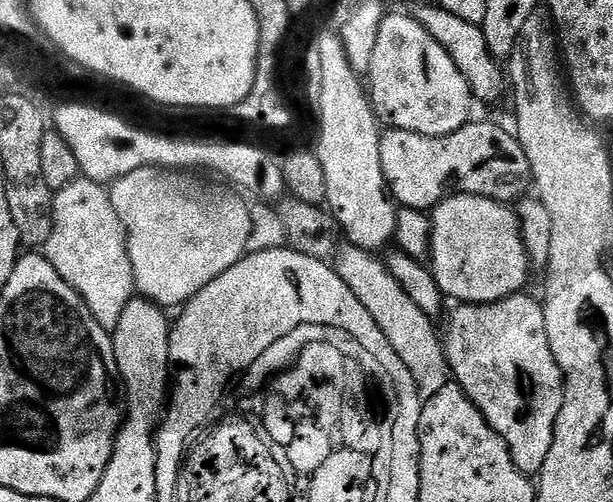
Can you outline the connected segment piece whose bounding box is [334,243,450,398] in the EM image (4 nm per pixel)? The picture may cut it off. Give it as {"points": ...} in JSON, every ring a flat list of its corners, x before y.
{"points":[[345,243,336,249,334,267,338,278,342,278,342,282,354,290,354,298,358,298,358,302,366,306,370,318,378,322,380,335,386,338,386,342,390,342,390,346,394,346,394,354,398,354,398,358,402,358,406,365,406,370,410,370,421,397,438,394,442,386,450,383,450,369,441,333,438,328,436,332,432,325,435,324,433,317,425,314,422,306,418,306,418,302,412,301,406,290,398,286,398,278,390,274,387,263,379,255]]}

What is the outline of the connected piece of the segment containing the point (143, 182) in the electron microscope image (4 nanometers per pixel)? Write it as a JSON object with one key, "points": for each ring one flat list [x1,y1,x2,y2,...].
{"points":[[143,168,134,170,134,174,126,174,110,188,114,210,128,235,128,253,137,293,165,310,179,309,193,300,201,290,210,286,210,282,214,282,214,278,226,274,226,270,230,270,230,266,237,264,249,251,252,229,249,201,239,191,229,190,219,183,203,184,192,176,195,175,180,170]]}

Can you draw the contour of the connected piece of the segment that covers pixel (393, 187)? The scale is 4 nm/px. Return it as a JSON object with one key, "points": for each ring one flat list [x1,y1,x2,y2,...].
{"points":[[476,123,464,124,454,134,445,136,414,134,410,130,397,128,388,128,381,135,382,174,386,178,393,201,400,208,416,208,420,212,428,212,437,208,447,196,481,196,497,200,499,204,511,205,527,193,524,192,527,188,529,191,532,171,526,158,526,150,522,150,519,140,509,129,507,132,496,124]]}

